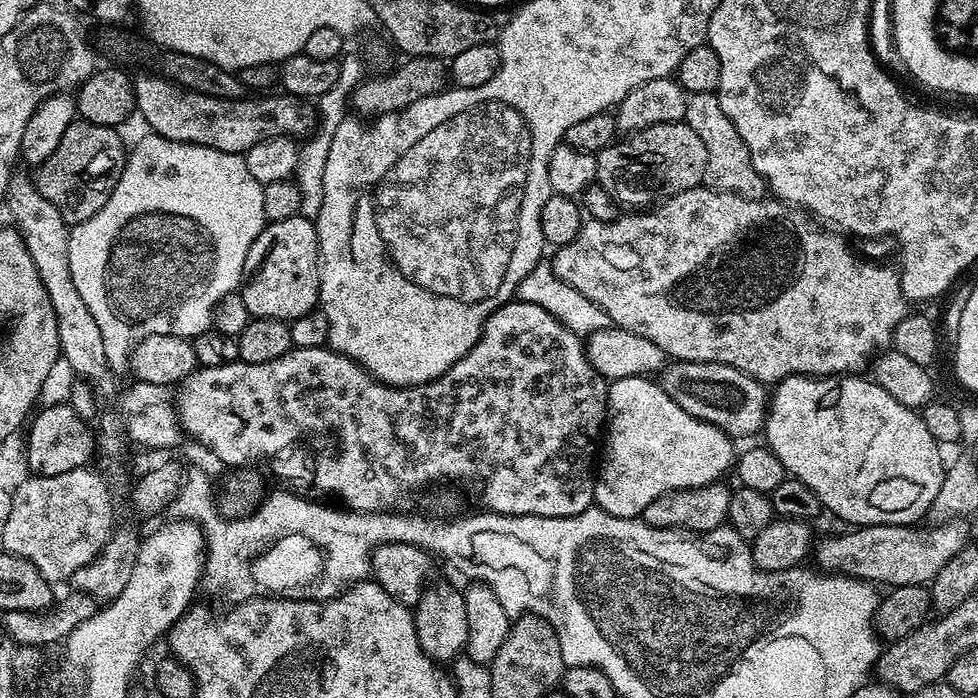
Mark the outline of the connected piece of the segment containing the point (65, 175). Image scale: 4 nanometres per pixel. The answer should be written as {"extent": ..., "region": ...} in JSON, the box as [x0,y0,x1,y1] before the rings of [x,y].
{"extent":[34,118,126,225],"region":[[[79,118],[66,126],[66,134],[62,134],[62,142],[58,142],[58,150],[50,154],[48,161],[39,165],[34,179],[37,190],[50,202],[50,206],[58,206],[62,218],[69,225],[81,224],[106,202],[110,202],[110,194],[114,194],[114,186],[118,186],[118,178],[124,169],[126,147],[119,131],[110,126],[98,126],[89,120]]]}

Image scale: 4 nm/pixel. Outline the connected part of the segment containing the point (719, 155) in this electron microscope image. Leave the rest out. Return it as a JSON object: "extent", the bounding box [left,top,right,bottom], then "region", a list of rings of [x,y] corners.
{"extent":[683,92,766,200],"region":[[[716,92],[689,95],[683,123],[688,124],[690,130],[694,130],[694,134],[698,134],[698,138],[702,138],[702,146],[706,146],[704,184],[707,187],[714,188],[718,192],[733,192],[742,198],[750,198],[751,200],[765,199],[766,185],[764,180],[758,174],[758,170],[754,170],[754,162],[750,158],[750,150],[746,150],[746,142],[742,142],[738,130],[734,130],[734,122],[730,122],[730,118],[726,118],[726,110],[722,110],[720,98]]]}

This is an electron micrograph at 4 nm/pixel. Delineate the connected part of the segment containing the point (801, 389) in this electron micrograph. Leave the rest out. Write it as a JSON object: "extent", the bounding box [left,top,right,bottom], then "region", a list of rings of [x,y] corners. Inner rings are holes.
{"extent":[762,374,946,526],"region":[[[845,374],[843,376],[788,376],[779,384],[775,385],[770,396],[768,406],[768,418],[764,421],[762,436],[765,436],[766,447],[774,454],[778,454],[778,462],[782,462],[785,473],[793,480],[806,482],[814,494],[818,494],[821,505],[828,508],[836,516],[841,516],[848,526],[863,526],[866,524],[903,524],[915,525],[923,521],[928,515],[928,510],[938,497],[939,487],[942,486],[946,464],[940,461],[941,445],[936,443],[935,438],[926,430],[926,422],[923,415],[917,409],[902,406],[898,398],[890,398],[882,386],[878,386],[875,380],[865,378],[860,374]]]}

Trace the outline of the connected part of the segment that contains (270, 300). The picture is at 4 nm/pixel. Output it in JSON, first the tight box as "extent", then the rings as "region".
{"extent":[239,214,320,322],"region":[[[304,214],[265,223],[246,254],[244,271],[246,275],[239,294],[242,302],[246,302],[249,317],[291,322],[302,318],[302,314],[310,314],[320,303],[320,243],[315,223]]]}

